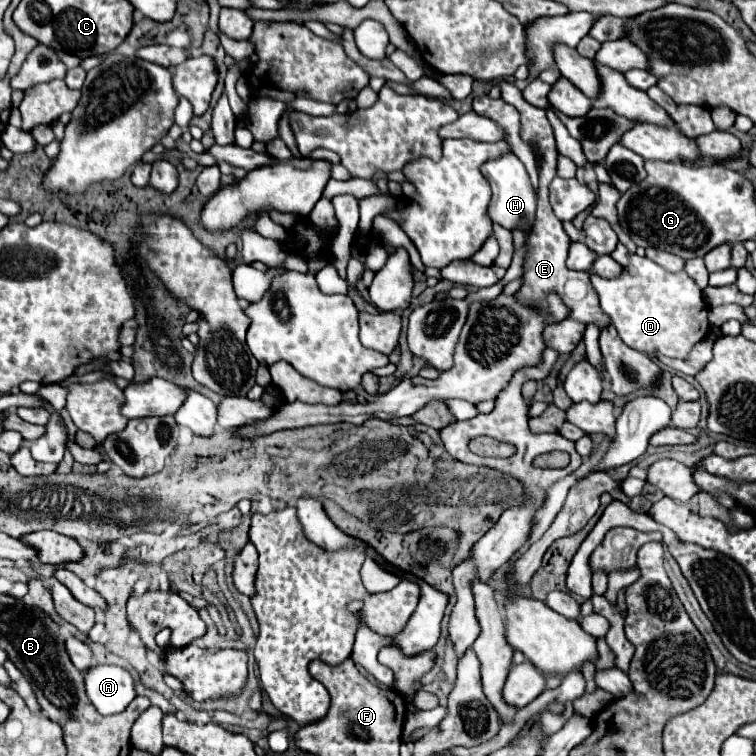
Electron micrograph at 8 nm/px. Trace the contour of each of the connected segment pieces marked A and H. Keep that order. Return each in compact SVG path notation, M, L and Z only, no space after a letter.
M92 665L84 673L84 687L88 699L100 715L114 715L126 709L136 697L130 673L116 665Z
M506 155L500 159L494 159L486 165L482 165L484 177L492 185L492 201L488 207L488 215L494 223L506 227L508 231L522 229L524 233L530 231L530 227L536 223L536 191L530 183L530 177L522 165L522 161L516 155Z

